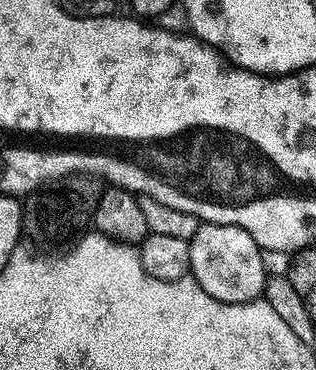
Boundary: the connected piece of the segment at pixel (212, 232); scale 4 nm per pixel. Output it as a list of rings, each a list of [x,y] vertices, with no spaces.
[[[201,222],[198,223],[192,240],[189,241],[189,270],[192,279],[197,280],[199,286],[203,286],[203,290],[207,290],[207,294],[211,294],[211,298],[219,302],[242,304],[258,299],[265,291],[267,269],[264,258],[266,259],[263,250],[255,242],[255,238],[251,238],[251,234],[247,234],[247,230],[239,226]]]

